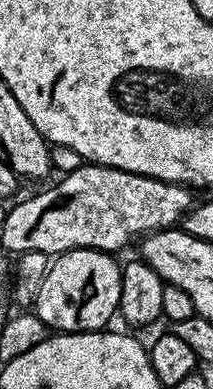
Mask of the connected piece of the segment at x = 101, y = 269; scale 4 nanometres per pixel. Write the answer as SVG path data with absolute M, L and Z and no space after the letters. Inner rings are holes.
M72 249L68 253L59 254L49 264L46 275L42 279L42 287L38 287L38 295L34 302L34 316L37 321L46 323L49 330L62 333L95 333L103 330L111 317L117 316L120 307L121 262L111 253L102 249Z

